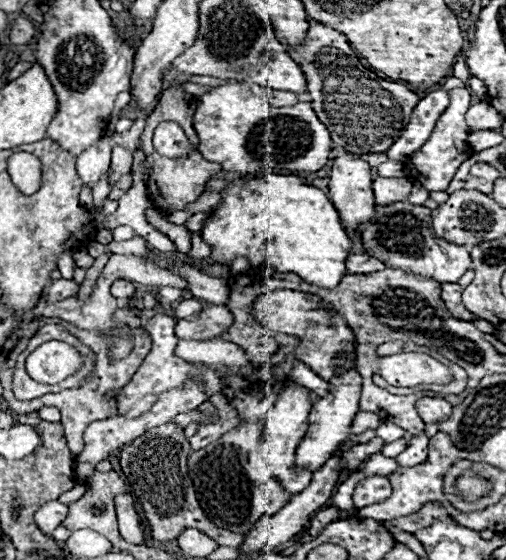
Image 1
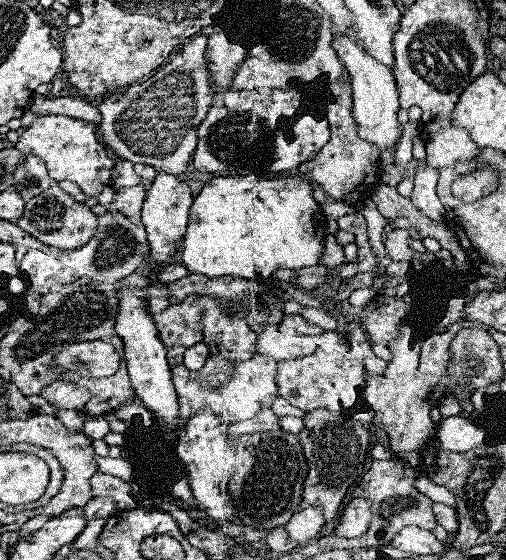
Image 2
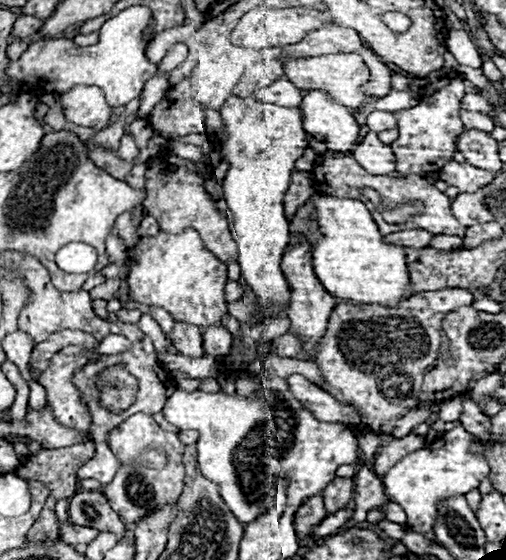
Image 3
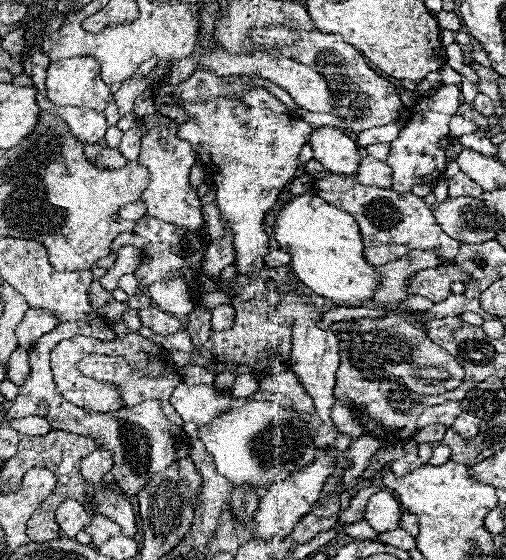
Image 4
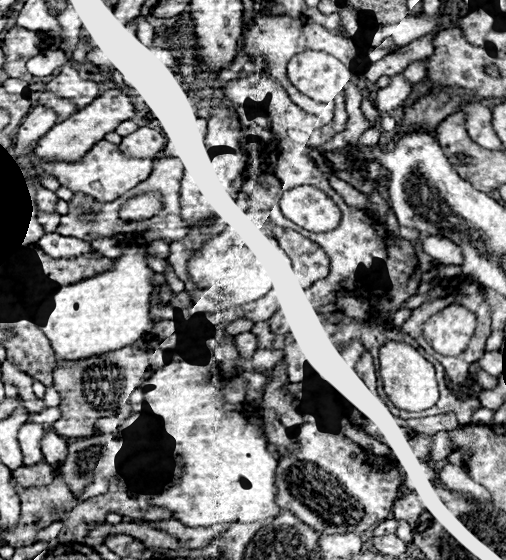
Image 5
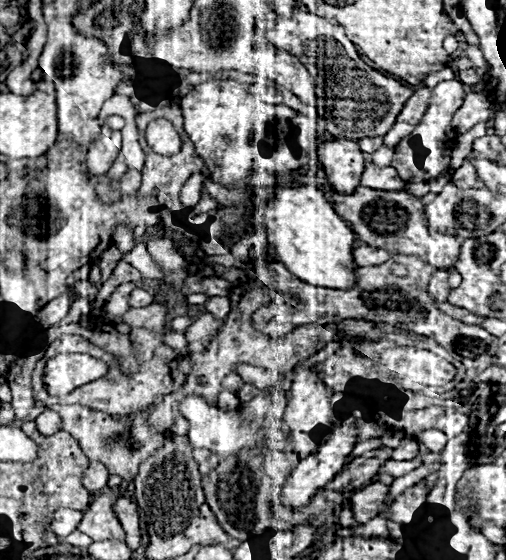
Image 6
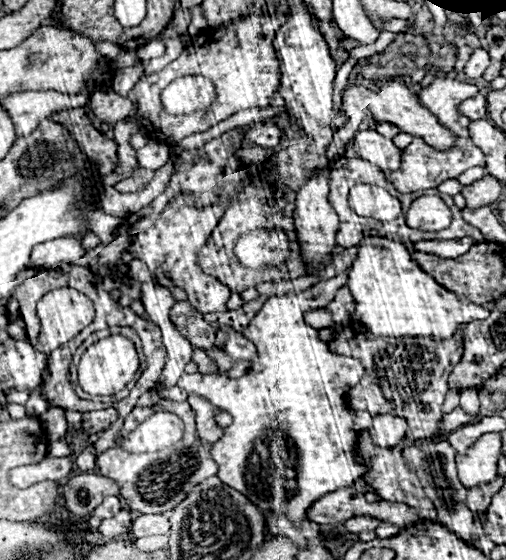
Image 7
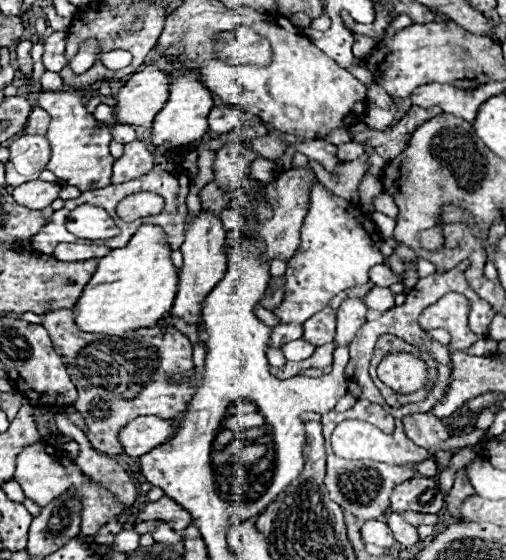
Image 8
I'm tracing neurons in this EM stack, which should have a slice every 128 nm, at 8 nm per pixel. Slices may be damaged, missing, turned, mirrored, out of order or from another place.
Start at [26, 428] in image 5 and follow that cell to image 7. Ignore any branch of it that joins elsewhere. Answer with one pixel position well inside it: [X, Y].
[479, 466]

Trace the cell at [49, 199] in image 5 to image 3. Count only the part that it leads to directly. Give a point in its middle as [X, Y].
[467, 178]

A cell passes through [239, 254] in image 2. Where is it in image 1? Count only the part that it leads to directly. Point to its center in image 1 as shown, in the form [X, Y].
[278, 222]

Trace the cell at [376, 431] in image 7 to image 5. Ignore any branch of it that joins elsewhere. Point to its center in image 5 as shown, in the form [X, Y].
[106, 426]

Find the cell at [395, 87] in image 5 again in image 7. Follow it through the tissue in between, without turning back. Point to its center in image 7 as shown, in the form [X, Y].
[111, 109]

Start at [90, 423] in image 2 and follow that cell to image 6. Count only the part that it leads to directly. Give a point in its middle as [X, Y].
[392, 439]

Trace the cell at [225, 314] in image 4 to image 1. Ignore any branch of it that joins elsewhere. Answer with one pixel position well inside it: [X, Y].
[212, 290]

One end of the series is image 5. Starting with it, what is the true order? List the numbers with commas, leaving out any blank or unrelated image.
5, 7, 8, 3, 4, 6, 1, 2

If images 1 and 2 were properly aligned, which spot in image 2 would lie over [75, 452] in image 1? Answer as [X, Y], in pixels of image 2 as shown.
[415, 448]

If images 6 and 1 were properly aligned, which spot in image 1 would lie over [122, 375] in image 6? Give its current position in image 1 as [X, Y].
[113, 368]

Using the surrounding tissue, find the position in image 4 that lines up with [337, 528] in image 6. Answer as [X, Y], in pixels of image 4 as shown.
[338, 525]

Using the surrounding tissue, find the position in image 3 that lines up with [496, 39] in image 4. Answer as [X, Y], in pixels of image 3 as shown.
[504, 27]

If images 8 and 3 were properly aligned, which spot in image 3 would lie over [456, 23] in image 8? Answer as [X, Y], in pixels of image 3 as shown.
[51, 39]

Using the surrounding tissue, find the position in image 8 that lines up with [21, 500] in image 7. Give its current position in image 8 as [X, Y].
[495, 506]

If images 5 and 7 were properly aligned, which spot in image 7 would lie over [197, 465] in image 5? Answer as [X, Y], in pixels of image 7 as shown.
[296, 436]

